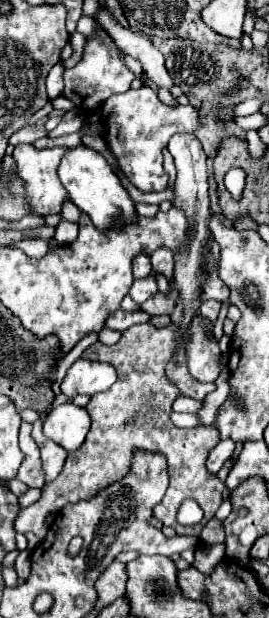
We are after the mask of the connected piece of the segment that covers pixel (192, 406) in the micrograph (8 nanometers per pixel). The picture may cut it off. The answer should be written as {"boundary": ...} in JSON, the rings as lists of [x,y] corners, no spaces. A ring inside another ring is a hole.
{"boundary":[[[181,396],[179,400],[175,400],[173,410],[175,412],[199,412],[201,410],[201,400],[193,400],[193,398]]]}

